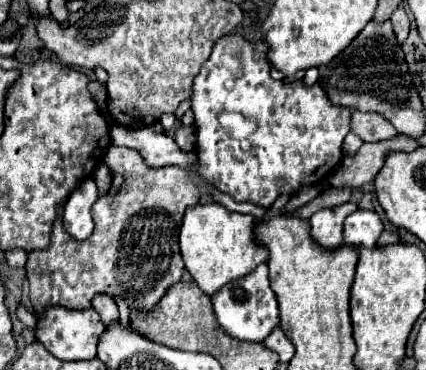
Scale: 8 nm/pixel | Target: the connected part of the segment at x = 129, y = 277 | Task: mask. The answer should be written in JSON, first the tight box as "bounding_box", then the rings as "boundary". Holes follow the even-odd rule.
{"bounding_box":[26,145,200,313],"boundary":[[[110,145],[104,163],[114,171],[110,191],[92,207],[96,223],[94,233],[86,241],[72,239],[62,227],[64,203],[52,225],[50,245],[30,251],[26,261],[26,277],[30,281],[30,299],[36,313],[46,307],[64,305],[66,309],[90,309],[96,293],[128,293],[130,309],[152,309],[170,285],[178,283],[184,261],[178,249],[178,233],[184,211],[198,205],[200,191],[192,171],[170,167],[148,167],[138,151]],[[156,265],[160,273],[156,273]]]}

